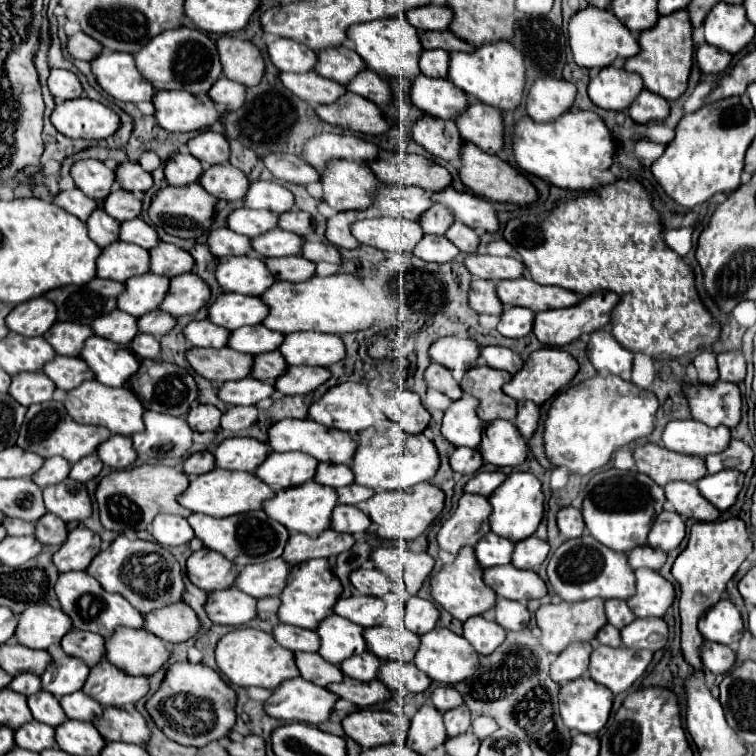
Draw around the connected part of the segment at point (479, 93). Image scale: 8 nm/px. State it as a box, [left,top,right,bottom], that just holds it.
[449,41,525,111]

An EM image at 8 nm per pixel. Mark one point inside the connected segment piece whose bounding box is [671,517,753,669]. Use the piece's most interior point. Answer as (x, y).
(715, 550)

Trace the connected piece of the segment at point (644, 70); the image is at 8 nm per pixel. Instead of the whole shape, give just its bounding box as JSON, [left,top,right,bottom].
[625,9,693,101]

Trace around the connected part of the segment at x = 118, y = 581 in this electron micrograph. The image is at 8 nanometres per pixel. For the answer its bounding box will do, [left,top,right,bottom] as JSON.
[87,535,185,615]

